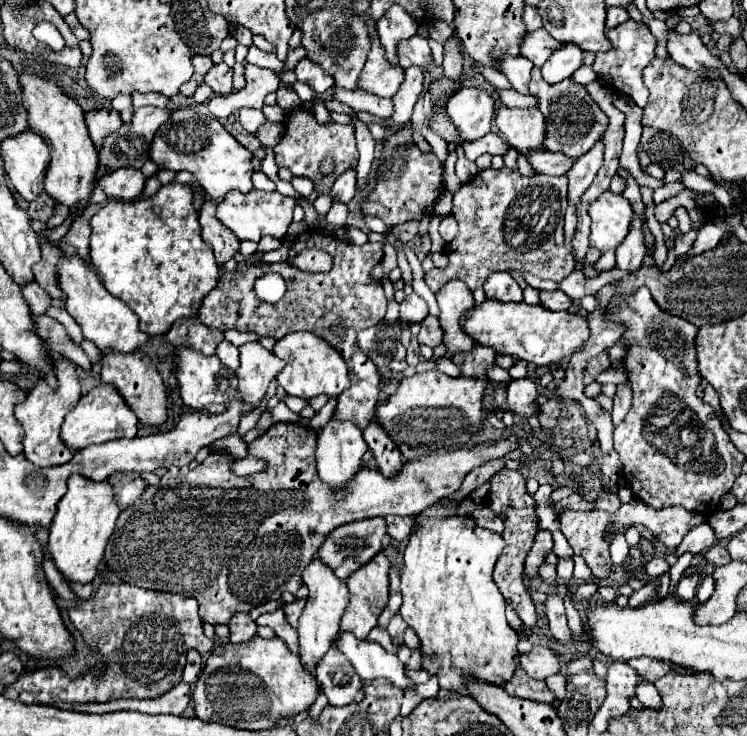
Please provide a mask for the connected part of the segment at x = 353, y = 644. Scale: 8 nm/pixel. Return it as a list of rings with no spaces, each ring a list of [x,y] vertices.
[[[339,633],[333,639],[335,647],[353,663],[357,675],[363,681],[385,677],[393,681],[397,687],[409,689],[415,687],[403,671],[403,663],[395,653],[387,653],[375,641],[359,641],[353,633]]]

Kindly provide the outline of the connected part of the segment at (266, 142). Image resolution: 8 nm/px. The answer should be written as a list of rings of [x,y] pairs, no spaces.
[[[265,121],[257,131],[255,131],[255,137],[259,139],[259,143],[263,147],[271,147],[275,145],[283,135],[283,125],[281,123],[271,123],[271,121]]]

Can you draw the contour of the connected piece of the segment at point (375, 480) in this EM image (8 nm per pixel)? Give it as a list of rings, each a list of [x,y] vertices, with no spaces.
[[[277,423],[263,437],[249,445],[249,455],[267,459],[267,469],[261,473],[251,477],[237,477],[231,473],[231,463],[235,461],[233,457],[211,453],[205,463],[197,465],[193,471],[179,473],[177,477],[165,473],[159,485],[149,485],[137,505],[121,511],[105,549],[105,563],[121,579],[121,583],[137,585],[141,589],[191,595],[199,603],[201,619],[211,625],[227,625],[237,611],[249,613],[259,605],[279,601],[283,591],[295,593],[303,583],[301,571],[315,557],[325,535],[337,525],[379,515],[385,517],[421,513],[429,505],[435,505],[437,501],[453,495],[469,471],[485,465],[487,461],[505,459],[515,449],[519,449],[519,437],[511,433],[509,437],[489,445],[433,453],[407,461],[391,479],[383,477],[381,471],[365,465],[353,479],[353,485],[349,485],[347,497],[335,497],[333,489],[329,489],[317,477],[315,431],[299,423]]]

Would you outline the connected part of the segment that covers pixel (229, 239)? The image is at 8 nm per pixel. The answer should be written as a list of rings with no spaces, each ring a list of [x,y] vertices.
[[[215,201],[203,203],[199,209],[199,223],[203,227],[205,243],[209,243],[215,253],[217,265],[225,265],[239,253],[237,237],[233,237],[233,231],[225,229],[225,225],[221,225],[215,217]]]

